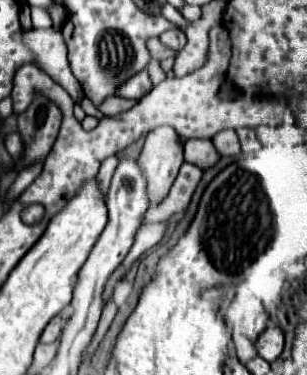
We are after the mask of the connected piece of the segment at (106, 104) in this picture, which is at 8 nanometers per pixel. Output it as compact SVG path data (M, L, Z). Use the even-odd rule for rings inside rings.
M107 97L107 99L103 99L99 105L97 105L97 109L103 113L103 115L117 115L117 113L123 113L123 111L127 111L131 105L135 105L137 101L133 99L123 99L123 97Z

